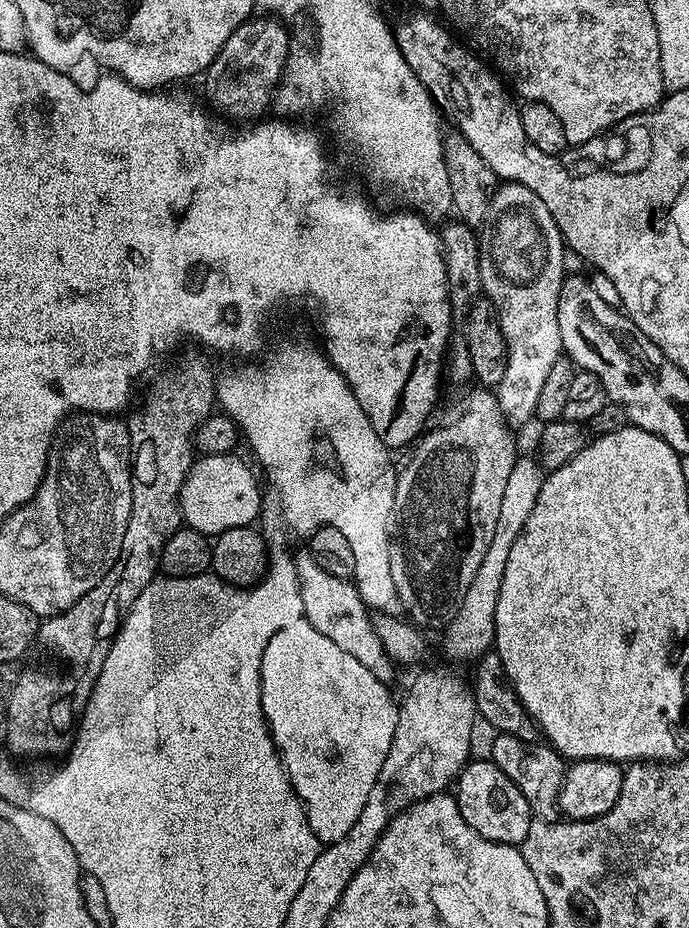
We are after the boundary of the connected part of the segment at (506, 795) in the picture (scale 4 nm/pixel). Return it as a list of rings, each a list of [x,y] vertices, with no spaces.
[[[490,758],[484,760],[469,759],[454,781],[456,805],[466,818],[466,826],[473,828],[482,838],[493,840],[499,844],[519,846],[526,838],[533,822],[533,814],[526,798],[522,798],[522,790],[498,770],[498,766]]]

